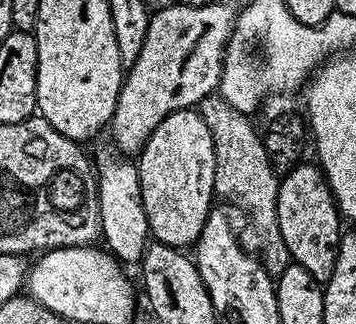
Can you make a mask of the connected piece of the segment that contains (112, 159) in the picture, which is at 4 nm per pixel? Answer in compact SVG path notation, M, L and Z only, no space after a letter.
M106 151L100 152L98 159L102 164L99 167L97 164L96 167L98 216L102 222L101 238L104 243L106 239L107 245L105 244L105 246L108 248L109 254L119 264L134 263L134 265L138 265L141 264L142 254L146 252L152 239L148 217L145 216L144 205L141 203L138 169L129 158L114 155L109 155Z

